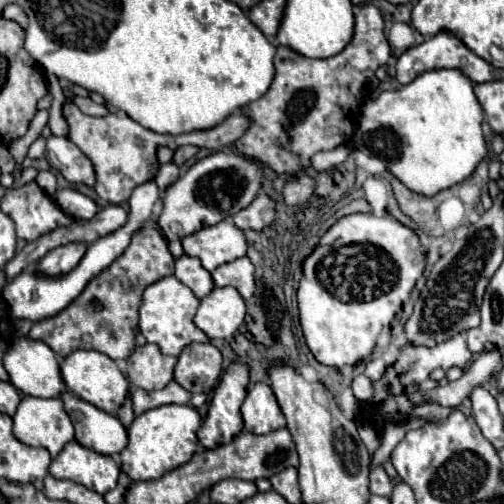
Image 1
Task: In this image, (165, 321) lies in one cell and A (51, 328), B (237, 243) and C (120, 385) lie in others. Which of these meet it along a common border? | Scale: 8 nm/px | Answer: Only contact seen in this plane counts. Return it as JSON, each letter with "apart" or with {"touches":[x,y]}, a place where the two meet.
{"A":{"touches":[143,296]},"B":"apart","C":"apart"}

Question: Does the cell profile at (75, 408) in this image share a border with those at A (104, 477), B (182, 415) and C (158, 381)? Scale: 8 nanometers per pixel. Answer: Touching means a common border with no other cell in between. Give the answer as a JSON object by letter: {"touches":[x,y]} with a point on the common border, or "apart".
{"A":{"touches":[92,449]},"B":{"touches":[126,443]},"C":"apart"}

